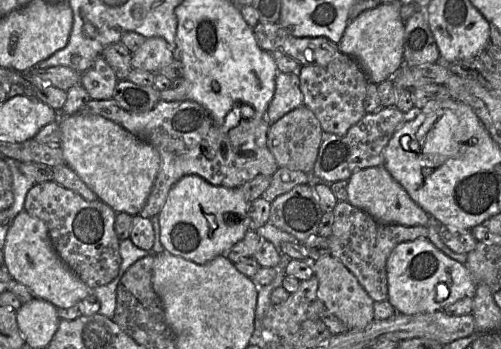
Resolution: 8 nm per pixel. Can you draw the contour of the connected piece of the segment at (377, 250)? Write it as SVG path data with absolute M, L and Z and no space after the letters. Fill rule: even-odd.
M338 202L332 212L333 227L329 240L330 256L338 259L358 280L374 302L386 301L388 282L386 264L393 249L400 243L427 239L428 226L385 225L348 202Z

